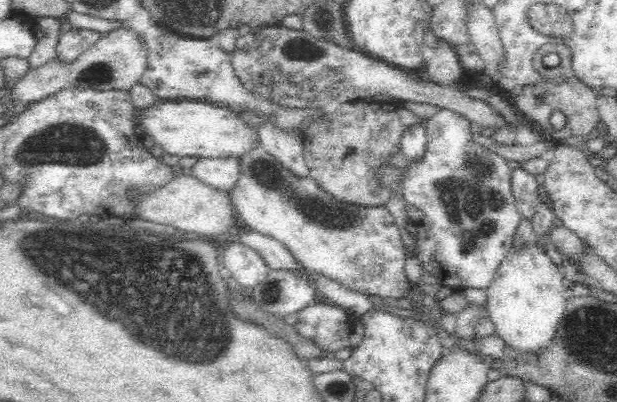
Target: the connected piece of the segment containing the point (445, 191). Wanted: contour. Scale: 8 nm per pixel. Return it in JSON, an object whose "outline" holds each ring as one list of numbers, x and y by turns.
{"outline":[[447,109,431,117,429,123,424,125,427,145,423,161,411,162,400,183,410,221,417,226,418,257,424,269,438,277,443,286,455,290,489,287,497,265,515,240,513,235,521,217,513,192,513,170,509,167,509,159,499,151,479,143,471,131,472,122]]}

